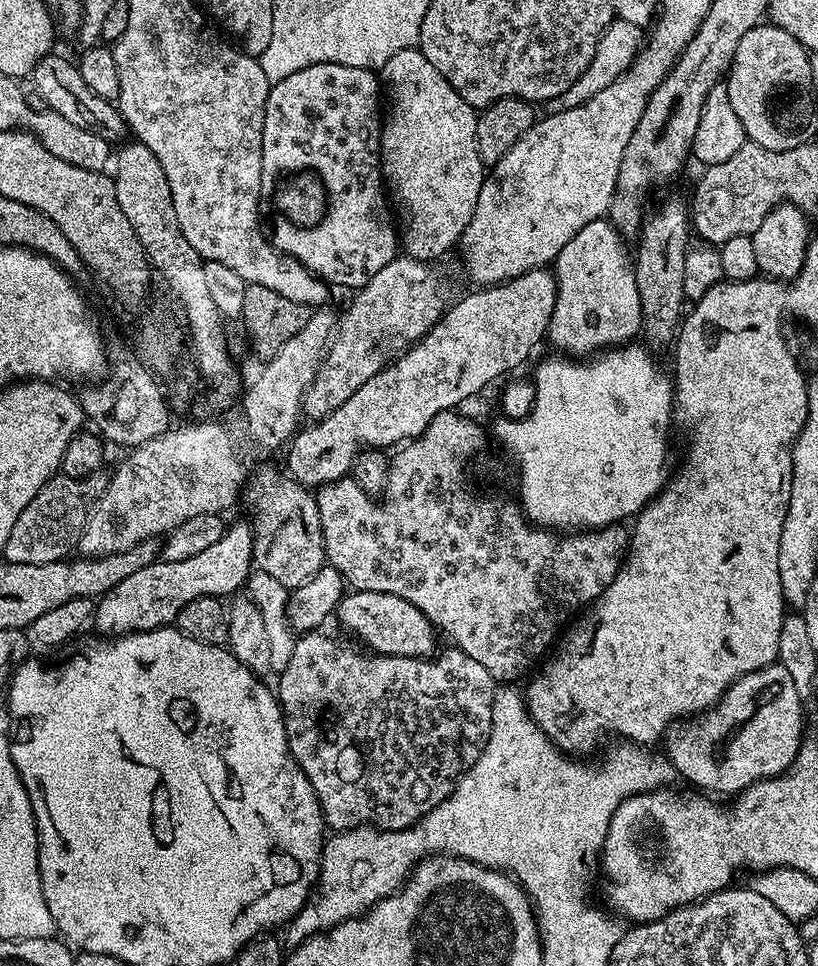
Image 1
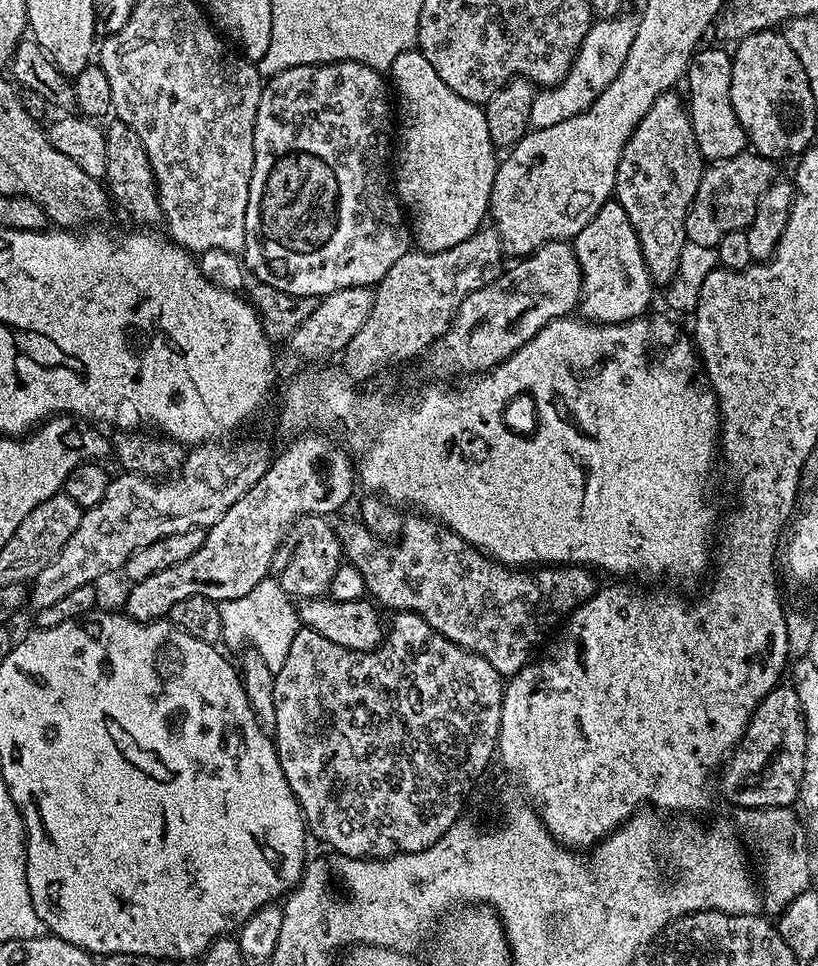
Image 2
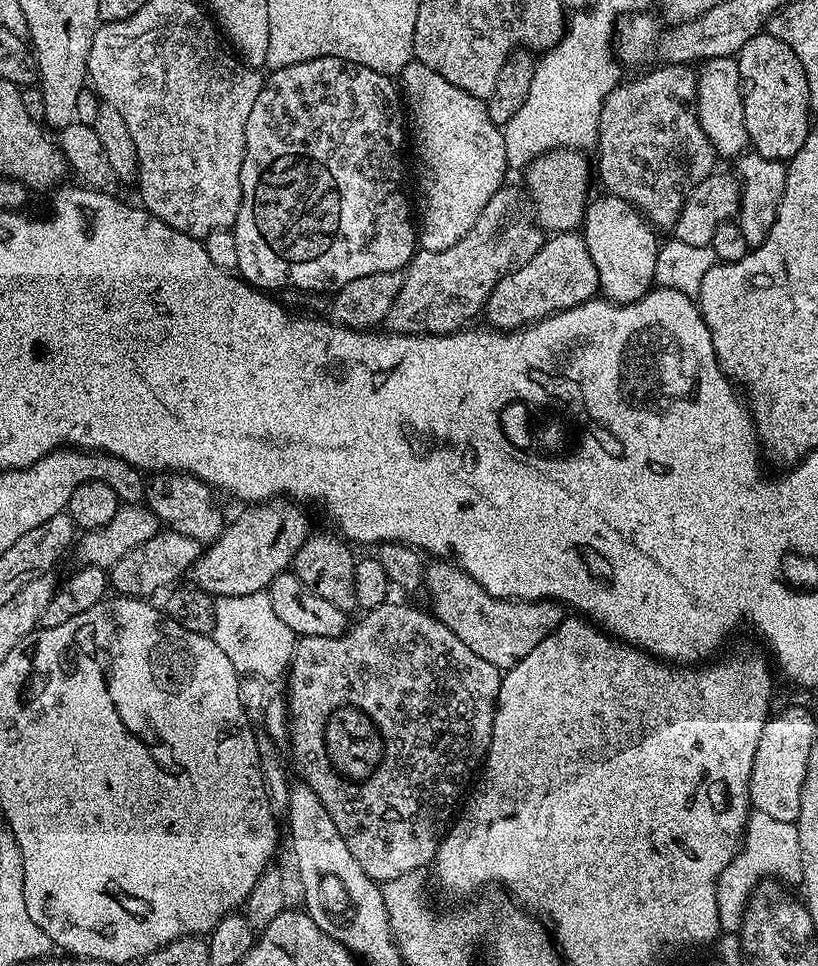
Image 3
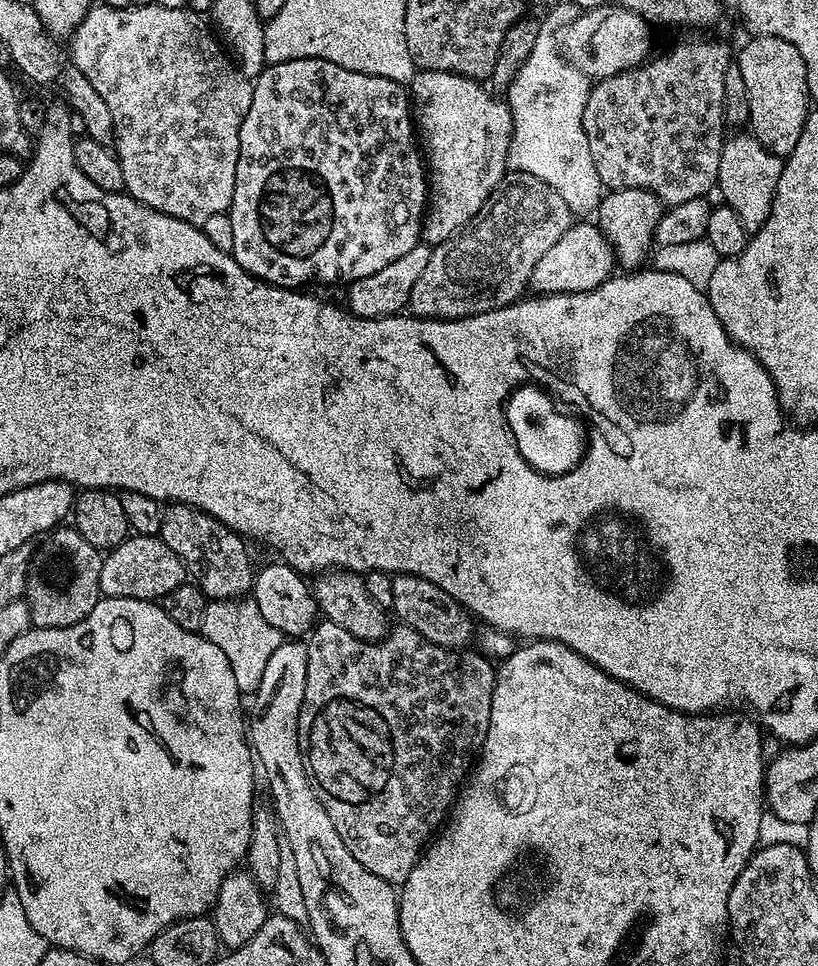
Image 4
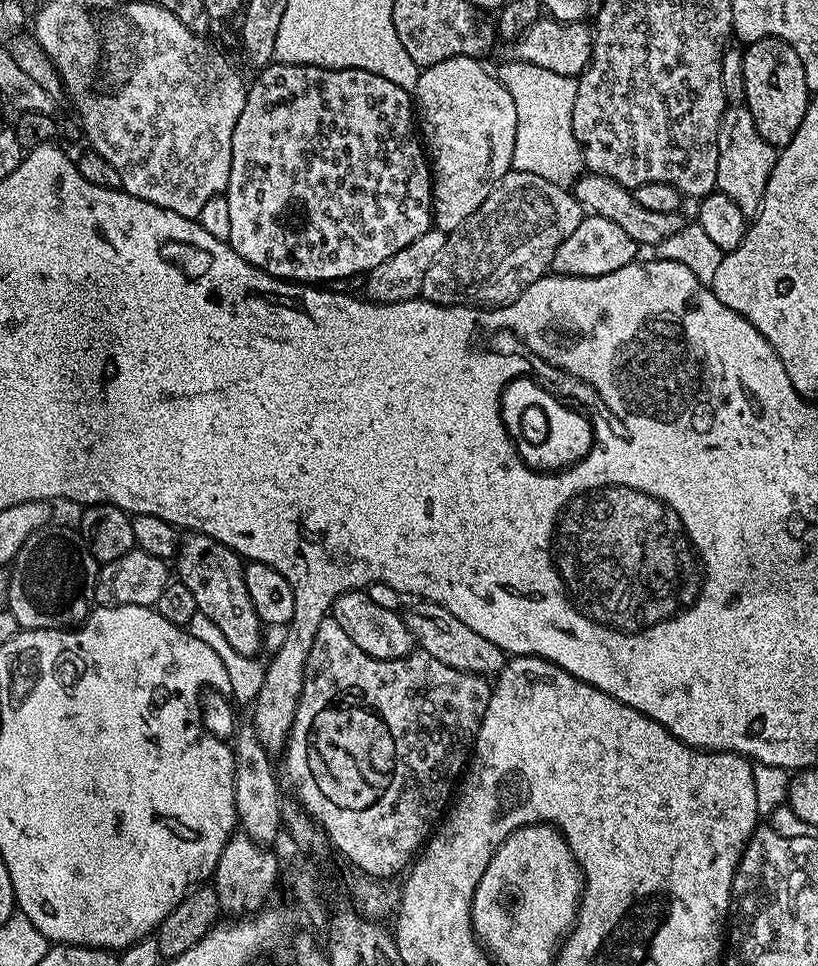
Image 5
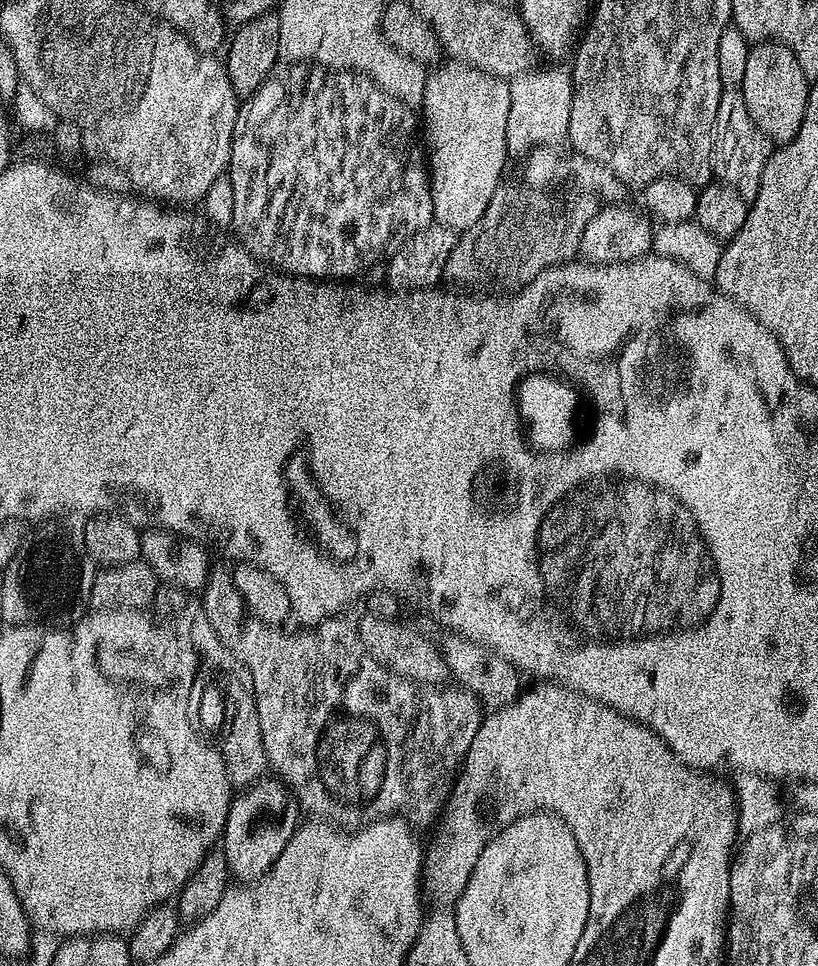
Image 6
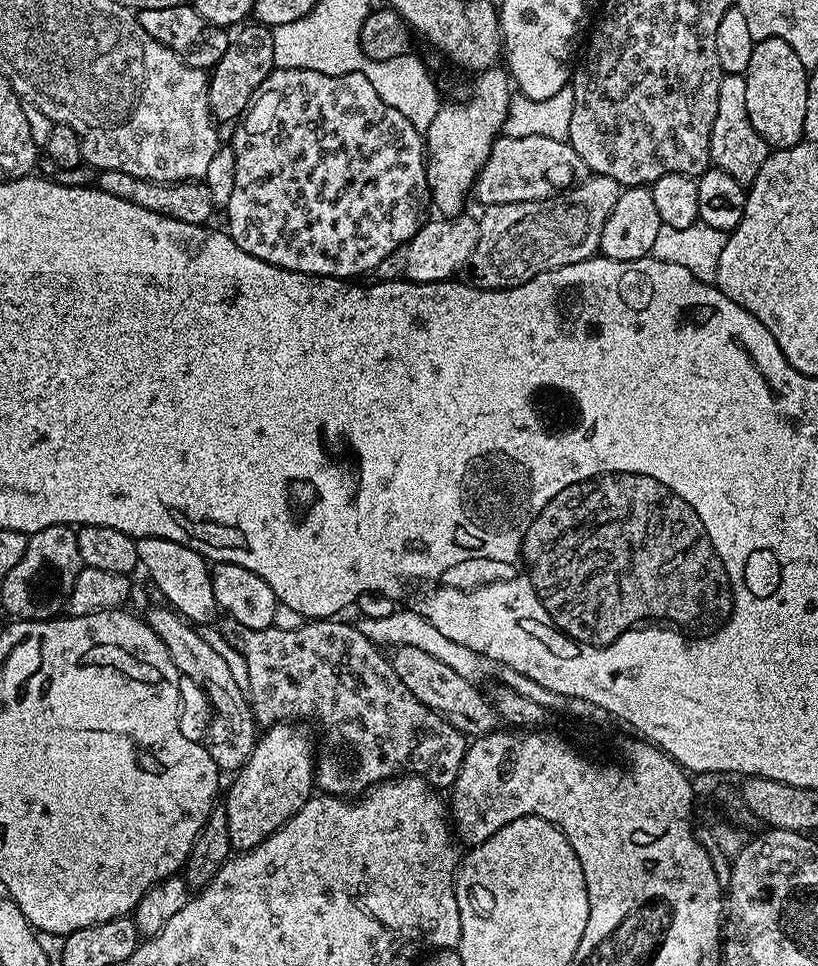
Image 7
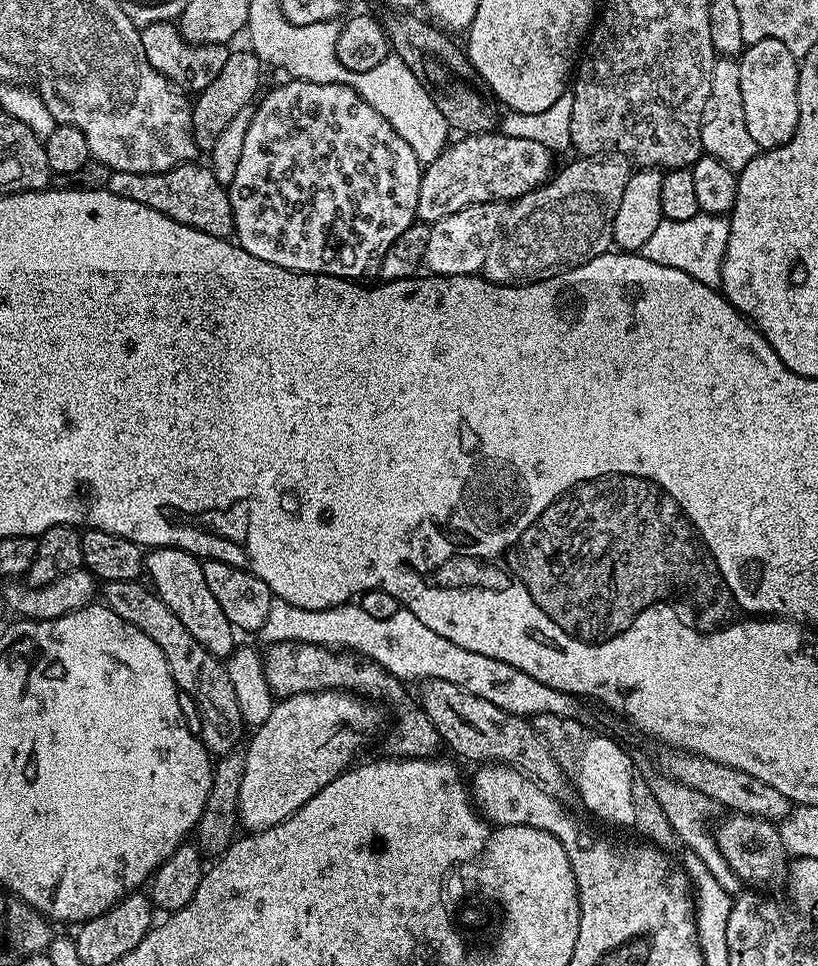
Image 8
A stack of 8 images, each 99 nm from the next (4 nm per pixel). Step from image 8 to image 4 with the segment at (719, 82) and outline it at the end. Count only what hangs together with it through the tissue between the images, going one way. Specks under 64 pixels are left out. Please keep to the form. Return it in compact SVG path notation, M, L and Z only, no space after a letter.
M740 130L737 136L729 135L722 146L722 158L718 158L718 192L721 192L723 203L738 214L742 226L749 234L757 232L770 218L770 206L778 190L778 178L784 169L784 160L775 156L758 138L747 131Z

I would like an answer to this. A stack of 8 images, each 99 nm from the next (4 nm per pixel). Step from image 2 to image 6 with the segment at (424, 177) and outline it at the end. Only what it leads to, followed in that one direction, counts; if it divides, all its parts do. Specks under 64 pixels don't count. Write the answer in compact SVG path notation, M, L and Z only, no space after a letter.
M447 63L428 74L422 105L422 140L428 151L433 221L459 234L486 214L490 198L505 179L504 163L510 160L506 142L510 90L505 77L486 74L469 64Z

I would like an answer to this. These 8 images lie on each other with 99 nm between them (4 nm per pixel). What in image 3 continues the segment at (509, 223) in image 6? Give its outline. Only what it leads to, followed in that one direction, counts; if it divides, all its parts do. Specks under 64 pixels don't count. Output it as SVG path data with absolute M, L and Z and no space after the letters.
M501 186L486 202L486 210L478 214L470 234L462 242L454 242L450 250L417 251L408 267L403 269L402 290L390 306L387 331L415 336L445 336L471 325L476 315L485 311L485 304L498 282L514 265L525 264L546 239L545 229L534 219L533 209L523 187Z

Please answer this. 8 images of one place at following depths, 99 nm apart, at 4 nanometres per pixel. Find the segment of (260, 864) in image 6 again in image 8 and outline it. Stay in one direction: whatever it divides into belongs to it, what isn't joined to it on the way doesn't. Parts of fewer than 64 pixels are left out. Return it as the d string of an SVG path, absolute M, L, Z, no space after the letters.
M325 690L322 692L303 692L302 694L294 694L293 696L283 697L279 702L273 703L272 713L266 722L252 732L252 741L248 744L248 752L243 753L244 757L244 773L242 774L242 786L238 790L238 820L241 825L244 824L249 833L261 832L270 826L278 826L278 822L282 822L286 818L294 815L299 808L306 806L308 802L314 800L318 794L318 790L322 790L330 782L334 782L334 778L338 778L346 769L357 759L356 751L360 748L364 736L356 728L376 728L380 724L380 712L375 703L369 702L363 696L357 696L354 692L342 692L339 690Z

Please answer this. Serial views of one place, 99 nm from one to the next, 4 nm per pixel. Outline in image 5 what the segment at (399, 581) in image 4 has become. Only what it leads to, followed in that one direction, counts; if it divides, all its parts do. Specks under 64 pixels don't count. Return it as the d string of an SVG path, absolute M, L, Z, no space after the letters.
M415 601L403 613L404 621L410 630L417 647L431 657L437 658L446 666L476 675L497 675L506 663L506 654L494 642L487 641L482 634L477 634L470 626L456 618L450 610L428 601Z

